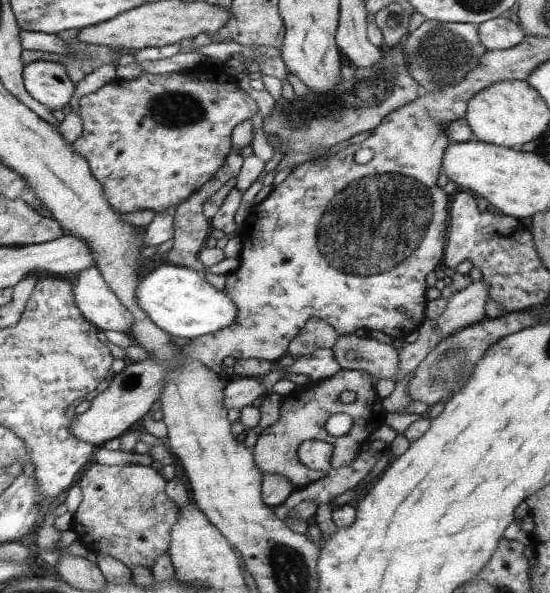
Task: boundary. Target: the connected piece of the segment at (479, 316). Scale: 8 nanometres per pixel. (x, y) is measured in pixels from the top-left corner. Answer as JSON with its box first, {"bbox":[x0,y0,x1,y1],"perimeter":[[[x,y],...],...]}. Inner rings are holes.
{"bbox":[435,282,487,336],"perimeter":[[[473,282],[467,288],[455,292],[445,300],[445,310],[435,320],[435,330],[439,336],[449,336],[461,328],[473,326],[485,320],[485,302],[487,302],[487,288],[483,282]]]}

